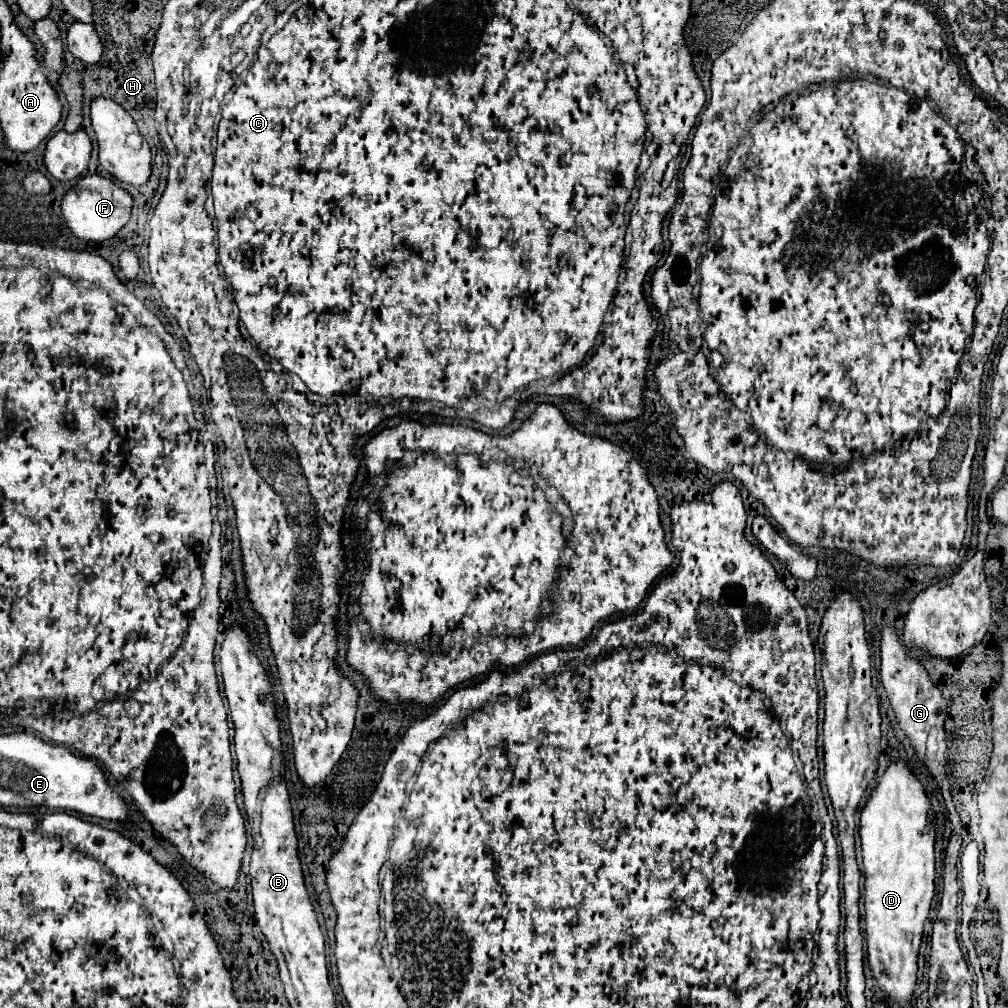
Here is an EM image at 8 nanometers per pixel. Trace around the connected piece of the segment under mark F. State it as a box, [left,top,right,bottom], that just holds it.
[61,175,133,241]

